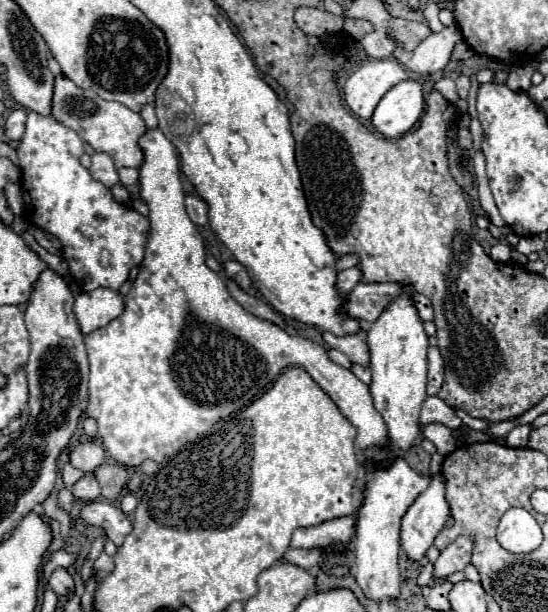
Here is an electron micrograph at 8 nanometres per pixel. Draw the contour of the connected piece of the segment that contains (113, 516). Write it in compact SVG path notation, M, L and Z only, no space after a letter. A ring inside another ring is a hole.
M107 501L83 503L81 519L87 521L89 525L101 529L107 535L107 539L111 539L117 547L133 531L131 519L119 507L107 503Z

